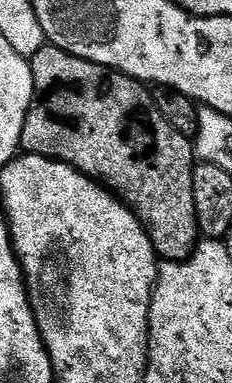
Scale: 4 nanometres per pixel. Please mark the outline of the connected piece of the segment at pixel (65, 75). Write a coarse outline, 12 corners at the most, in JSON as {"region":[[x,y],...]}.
{"region":[[54,46],[22,151],[118,196],[160,261],[201,233],[197,157],[141,80]]}

